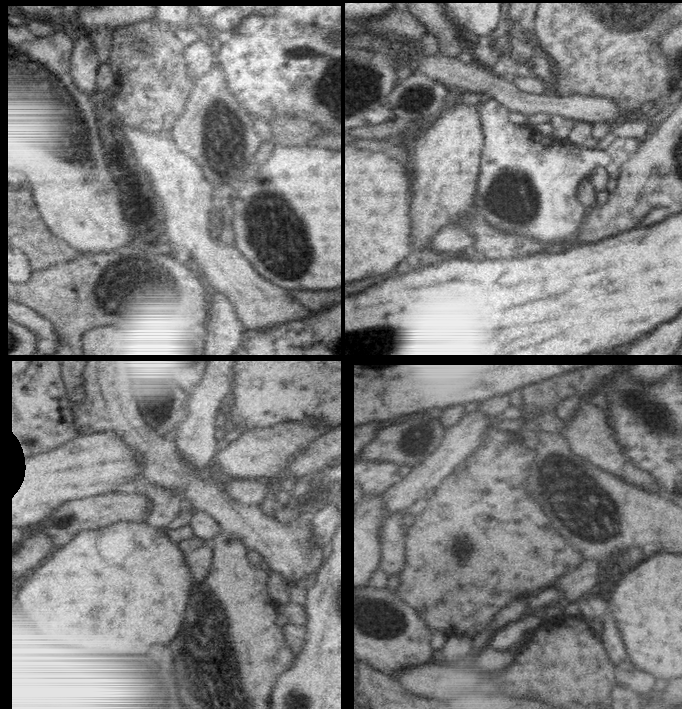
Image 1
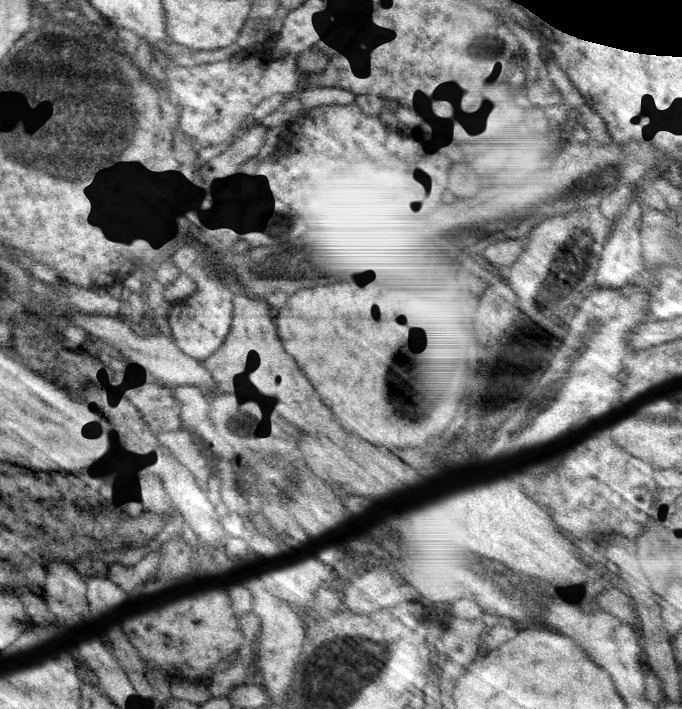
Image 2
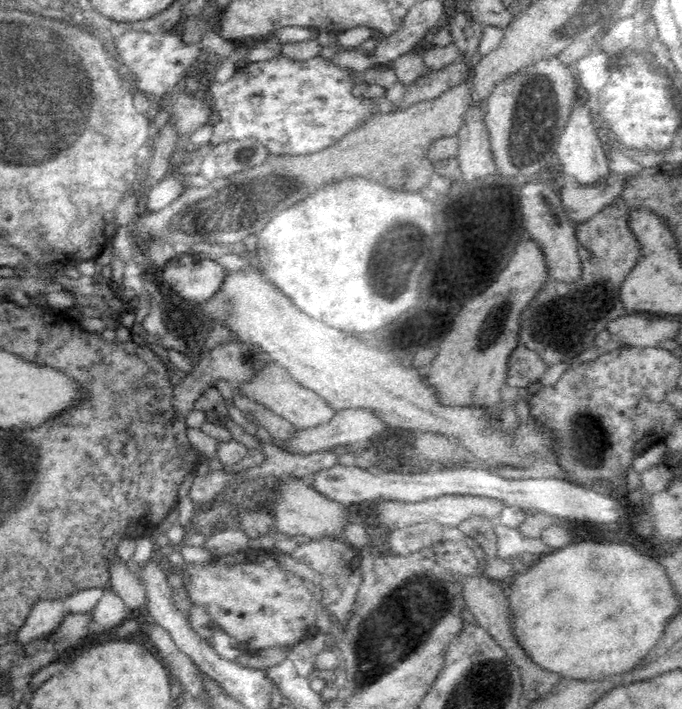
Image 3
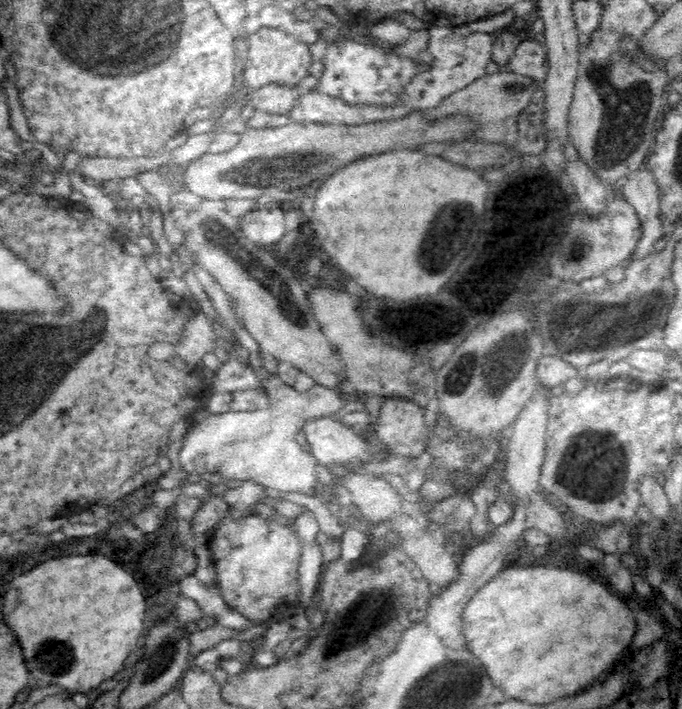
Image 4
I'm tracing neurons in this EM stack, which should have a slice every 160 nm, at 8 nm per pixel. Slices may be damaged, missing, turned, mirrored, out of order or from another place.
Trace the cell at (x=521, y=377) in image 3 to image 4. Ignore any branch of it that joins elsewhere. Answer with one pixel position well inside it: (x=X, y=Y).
(x=552, y=373)

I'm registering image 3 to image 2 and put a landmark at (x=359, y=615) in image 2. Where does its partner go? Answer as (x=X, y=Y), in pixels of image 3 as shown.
(x=420, y=554)

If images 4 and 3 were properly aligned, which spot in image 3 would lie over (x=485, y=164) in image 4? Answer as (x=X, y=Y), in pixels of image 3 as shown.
(x=411, y=171)

